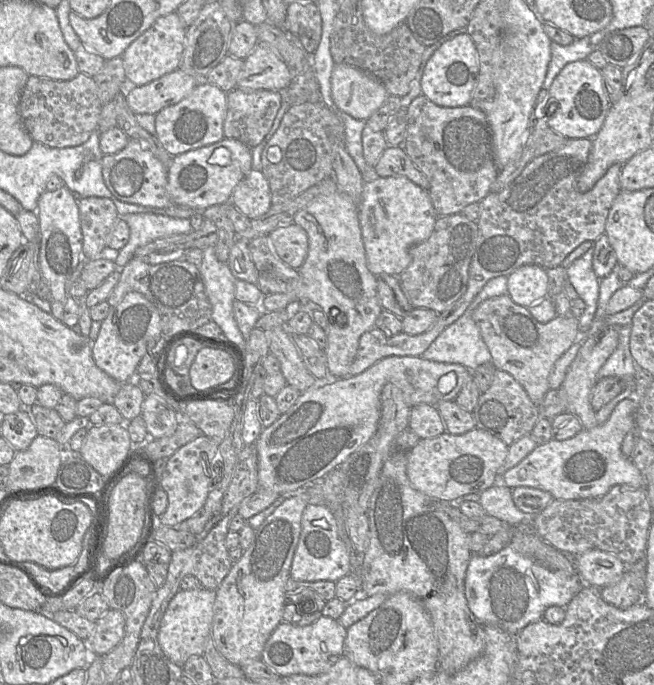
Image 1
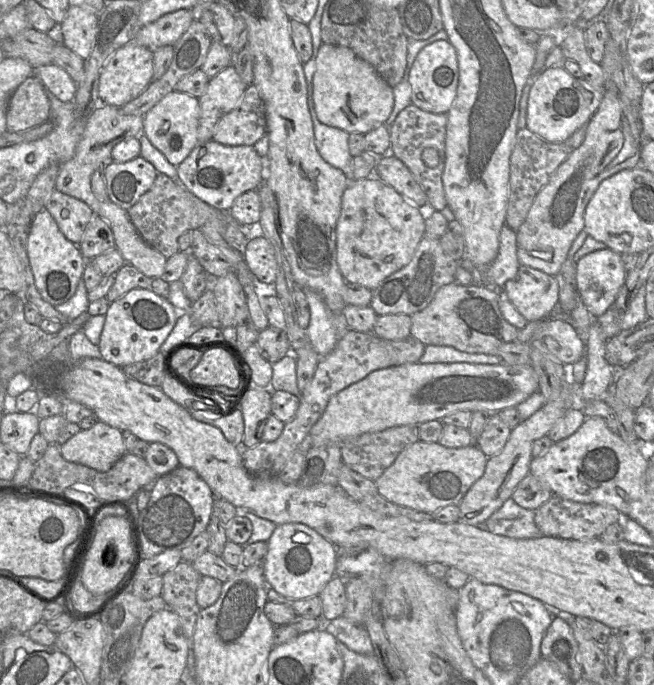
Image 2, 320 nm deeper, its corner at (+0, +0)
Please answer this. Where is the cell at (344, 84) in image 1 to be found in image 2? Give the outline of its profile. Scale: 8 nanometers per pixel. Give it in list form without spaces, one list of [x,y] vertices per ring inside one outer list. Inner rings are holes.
[[[322,42],[312,84],[313,103],[319,121],[348,133],[365,134],[383,125],[394,107],[393,88],[373,66],[347,47]]]

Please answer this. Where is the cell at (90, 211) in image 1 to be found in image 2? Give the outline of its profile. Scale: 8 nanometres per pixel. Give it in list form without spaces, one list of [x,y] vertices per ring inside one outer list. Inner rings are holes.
[[[54,189],[45,209],[52,215],[65,237],[79,244],[94,212],[84,201]]]

